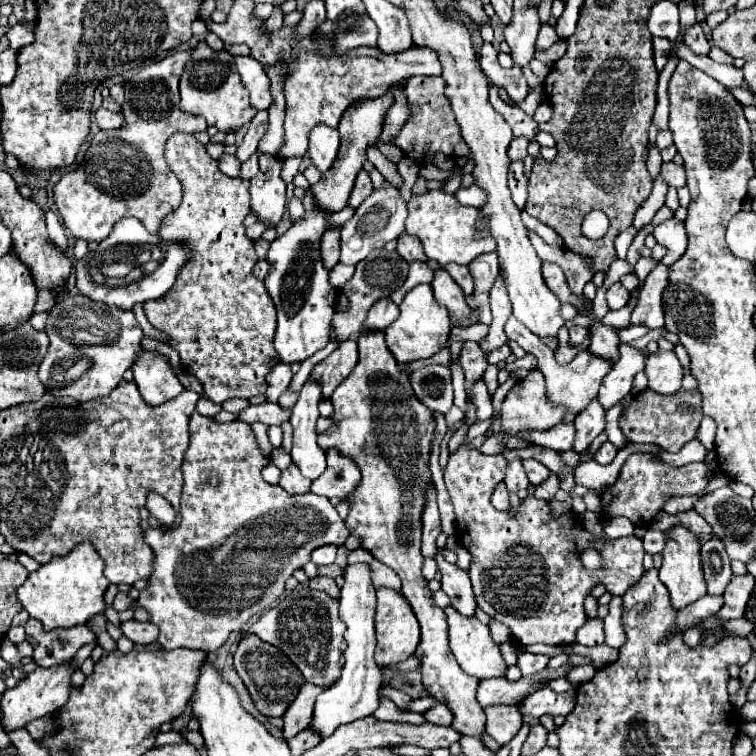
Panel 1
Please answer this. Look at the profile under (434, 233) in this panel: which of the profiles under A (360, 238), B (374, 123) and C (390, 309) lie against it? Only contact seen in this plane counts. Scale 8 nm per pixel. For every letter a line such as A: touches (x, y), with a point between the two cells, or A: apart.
A: touches (406, 217)
B: apart
C: apart

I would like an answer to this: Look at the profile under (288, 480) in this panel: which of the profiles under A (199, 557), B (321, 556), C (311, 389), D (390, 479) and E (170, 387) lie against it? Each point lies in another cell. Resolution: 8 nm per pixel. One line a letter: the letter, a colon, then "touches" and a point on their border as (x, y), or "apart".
A: touches (291, 493)
B: apart
C: touches (300, 471)
D: apart
E: apart

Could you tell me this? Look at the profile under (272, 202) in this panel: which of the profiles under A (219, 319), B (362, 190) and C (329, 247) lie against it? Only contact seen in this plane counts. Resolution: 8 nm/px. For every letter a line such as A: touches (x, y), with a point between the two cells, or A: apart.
A: touches (249, 197)
B: apart
C: apart

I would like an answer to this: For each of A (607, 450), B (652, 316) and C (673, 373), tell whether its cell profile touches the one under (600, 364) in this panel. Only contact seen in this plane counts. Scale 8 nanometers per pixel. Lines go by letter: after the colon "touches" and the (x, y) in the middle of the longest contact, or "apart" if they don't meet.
A: apart
B: apart
C: apart

